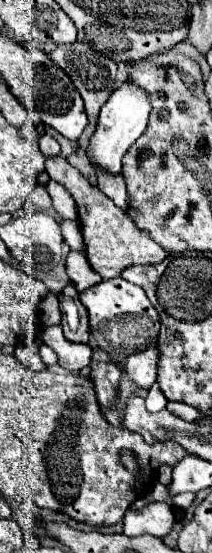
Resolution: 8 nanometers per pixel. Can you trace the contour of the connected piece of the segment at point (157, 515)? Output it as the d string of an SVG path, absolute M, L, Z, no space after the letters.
M150 502L142 512L126 512L124 534L126 536L166 536L174 526L172 506L166 502Z

